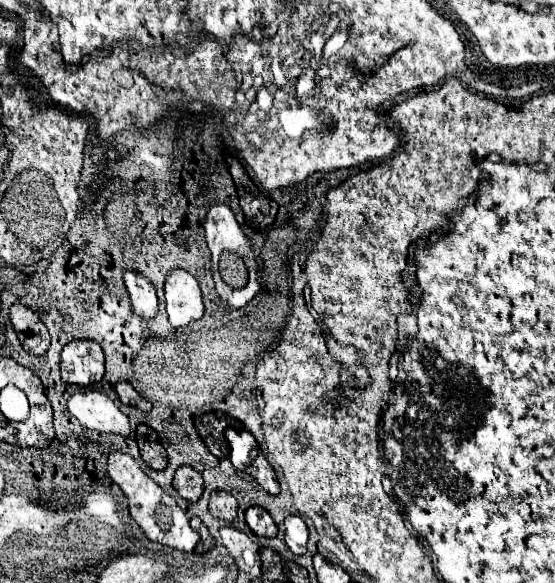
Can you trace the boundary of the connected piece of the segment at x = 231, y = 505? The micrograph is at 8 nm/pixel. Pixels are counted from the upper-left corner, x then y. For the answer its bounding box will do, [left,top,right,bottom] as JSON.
[210,491,238,521]

